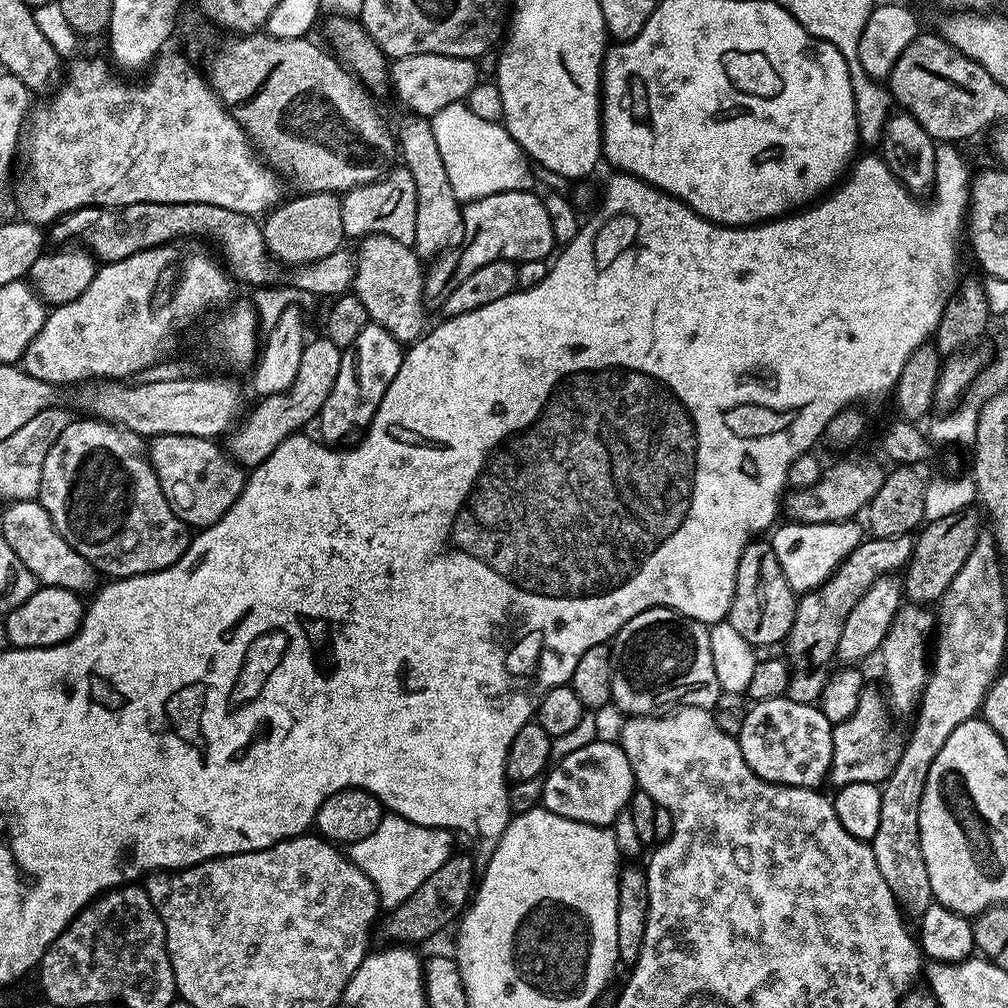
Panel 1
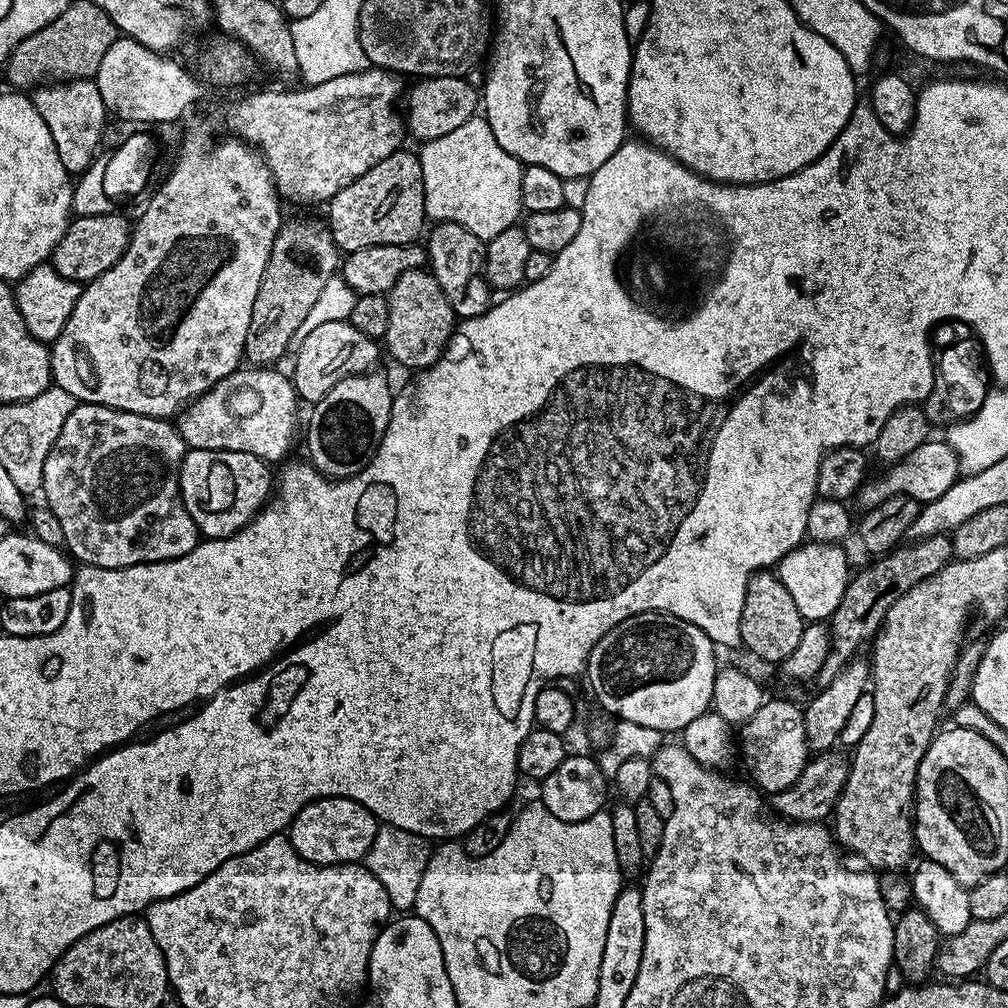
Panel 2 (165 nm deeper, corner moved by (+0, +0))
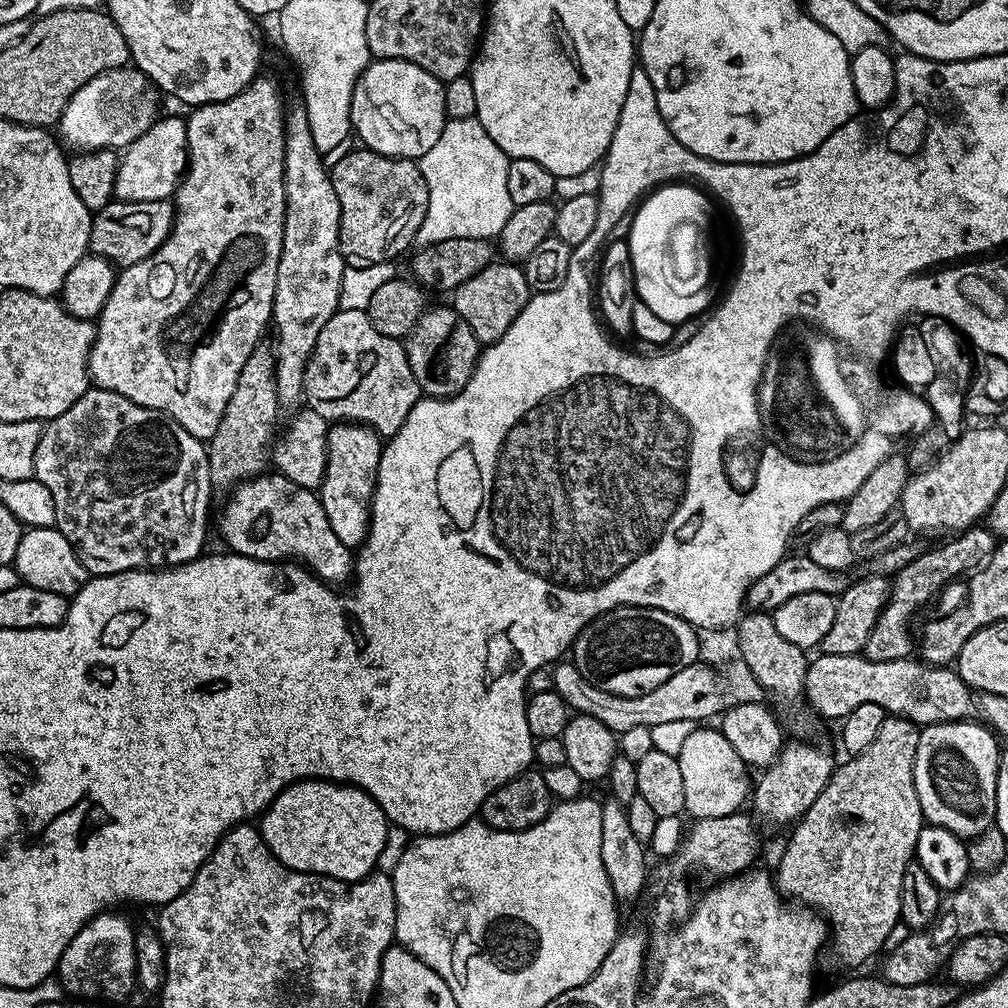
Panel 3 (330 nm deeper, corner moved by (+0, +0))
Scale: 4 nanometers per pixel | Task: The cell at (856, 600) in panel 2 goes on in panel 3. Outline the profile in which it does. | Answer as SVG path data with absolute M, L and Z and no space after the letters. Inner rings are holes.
M987 526L965 528L963 532L945 540L948 540L945 544L940 544L929 552L921 551L915 560L895 573L888 600L878 622L874 622L874 630L870 630L870 638L862 653L867 660L894 662L909 659L914 652L914 636L912 640L912 632L908 627L911 626L916 611L926 607L951 580L964 575L967 577L973 570L979 569L998 543L998 537Z

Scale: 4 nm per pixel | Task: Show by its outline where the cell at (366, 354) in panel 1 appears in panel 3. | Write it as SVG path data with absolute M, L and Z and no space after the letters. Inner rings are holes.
M336 422L328 429L326 438L326 474L322 478L318 495L326 519L334 535L347 548L356 550L368 536L370 505L376 489L376 475L380 465L382 437L375 428L355 422Z

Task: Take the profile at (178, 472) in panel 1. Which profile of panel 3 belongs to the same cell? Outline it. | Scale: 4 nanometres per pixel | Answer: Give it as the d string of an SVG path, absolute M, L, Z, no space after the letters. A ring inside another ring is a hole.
M261 474L244 480L231 489L228 501L220 512L220 532L224 535L227 547L240 556L249 556L255 560L275 560L277 562L299 562L329 586L341 586L353 579L354 552L334 535L330 521L326 519L326 510L322 510L319 495L313 489L298 486L290 478L279 474Z

